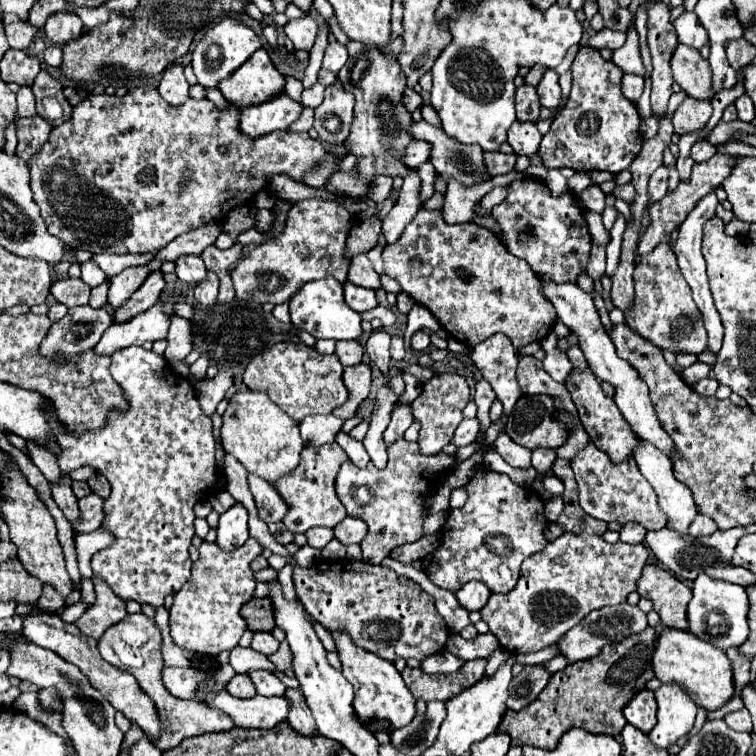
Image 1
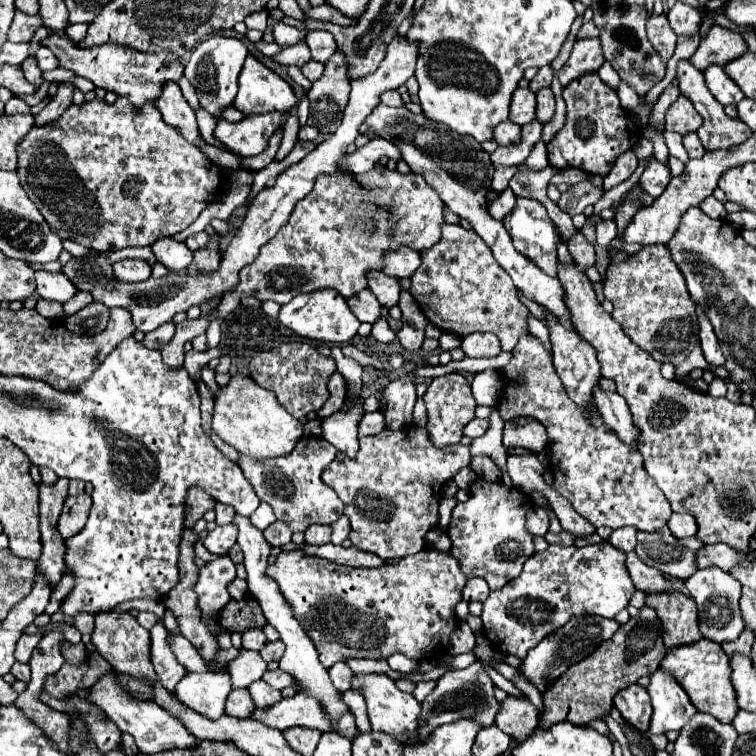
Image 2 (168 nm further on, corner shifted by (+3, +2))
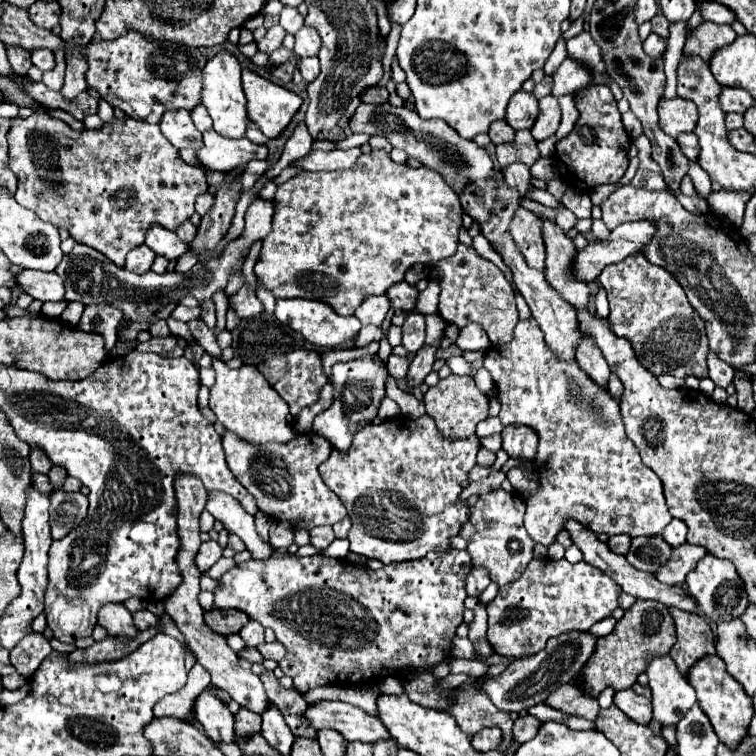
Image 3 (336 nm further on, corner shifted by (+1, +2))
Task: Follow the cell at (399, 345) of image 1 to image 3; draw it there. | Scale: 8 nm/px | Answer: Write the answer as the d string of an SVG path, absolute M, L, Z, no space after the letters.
M390 355L388 357L388 363L386 363L386 367L388 367L388 373L398 381L398 379L404 379L406 377L406 373L408 373L408 359L406 357L398 357L398 355Z

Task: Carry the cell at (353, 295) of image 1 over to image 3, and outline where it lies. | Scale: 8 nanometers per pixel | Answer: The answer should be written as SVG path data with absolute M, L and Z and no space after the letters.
M386 295L382 297L368 297L362 301L362 305L356 309L356 317L362 325L382 325L386 313L390 311L390 299Z

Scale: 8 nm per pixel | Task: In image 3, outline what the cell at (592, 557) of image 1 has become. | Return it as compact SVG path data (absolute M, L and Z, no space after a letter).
M532 559L524 573L504 587L500 587L498 595L486 605L488 611L488 643L492 645L494 653L502 657L518 657L518 655L534 655L546 647L550 637L558 637L568 631L588 631L594 623L610 617L610 613L618 607L618 585L600 569L594 569L586 561L576 565L568 563L566 559L550 561L550 559Z

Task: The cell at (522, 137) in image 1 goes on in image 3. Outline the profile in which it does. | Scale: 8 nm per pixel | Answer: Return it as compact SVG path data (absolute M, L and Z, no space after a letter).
M494 121L488 129L488 135L490 135L490 141L494 145L498 143L510 143L514 139L514 129L506 123L506 121Z

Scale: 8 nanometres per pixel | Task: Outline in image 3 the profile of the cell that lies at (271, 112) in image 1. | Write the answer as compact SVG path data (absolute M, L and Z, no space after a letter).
M216 131L204 133L204 147L196 151L198 165L204 171L232 171L246 165L252 159L266 159L268 147L256 145L246 137L240 141L218 135Z

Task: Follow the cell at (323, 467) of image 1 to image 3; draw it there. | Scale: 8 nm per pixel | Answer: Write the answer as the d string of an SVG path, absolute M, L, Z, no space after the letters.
M226 431L222 435L222 447L232 475L244 485L244 489L248 489L248 493L254 495L258 509L268 517L288 521L296 529L334 525L346 517L346 507L324 485L318 473L318 465L326 461L326 457L332 451L332 445L324 437L316 433L304 433L294 437L286 445L280 443L252 445L240 439L238 435Z

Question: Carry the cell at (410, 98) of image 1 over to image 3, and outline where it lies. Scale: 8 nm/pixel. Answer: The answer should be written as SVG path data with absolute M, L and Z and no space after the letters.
M370 87L360 95L362 103L374 103L374 105L382 105L388 101L388 91L386 87Z

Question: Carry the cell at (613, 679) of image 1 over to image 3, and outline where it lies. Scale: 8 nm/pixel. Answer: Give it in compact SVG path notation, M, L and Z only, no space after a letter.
M636 599L636 603L624 611L624 617L616 623L614 631L596 641L596 651L584 665L586 693L598 697L608 685L612 685L616 691L634 685L636 677L644 673L646 665L650 665L654 657L668 655L674 641L676 641L674 619L668 607L658 601Z

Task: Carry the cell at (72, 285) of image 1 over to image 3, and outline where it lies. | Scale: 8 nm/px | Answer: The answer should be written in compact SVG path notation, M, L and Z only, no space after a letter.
M22 271L16 275L16 283L38 301L64 301L64 283L54 271Z

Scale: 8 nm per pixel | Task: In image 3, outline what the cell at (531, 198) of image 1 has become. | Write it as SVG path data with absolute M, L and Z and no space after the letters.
M520 207L510 223L510 229L516 245L522 249L522 255L526 257L526 263L532 269L544 271L546 253L544 253L544 241L538 217L532 211Z

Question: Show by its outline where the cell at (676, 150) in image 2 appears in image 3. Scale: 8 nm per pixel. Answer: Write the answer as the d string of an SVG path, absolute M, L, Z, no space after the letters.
M694 161L694 163L690 163L690 171L688 171L688 177L692 179L692 183L694 183L694 189L696 189L696 193L700 195L700 197L706 197L712 189L710 189L710 177L708 177L708 173Z

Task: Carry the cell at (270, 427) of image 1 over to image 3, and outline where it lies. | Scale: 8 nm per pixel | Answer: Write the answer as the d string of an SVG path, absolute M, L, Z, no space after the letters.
M224 365L216 371L216 383L210 387L210 409L228 431L254 445L270 441L286 443L296 437L294 417L290 415L286 401L268 385L264 375L250 365L242 365L240 369L230 369Z

